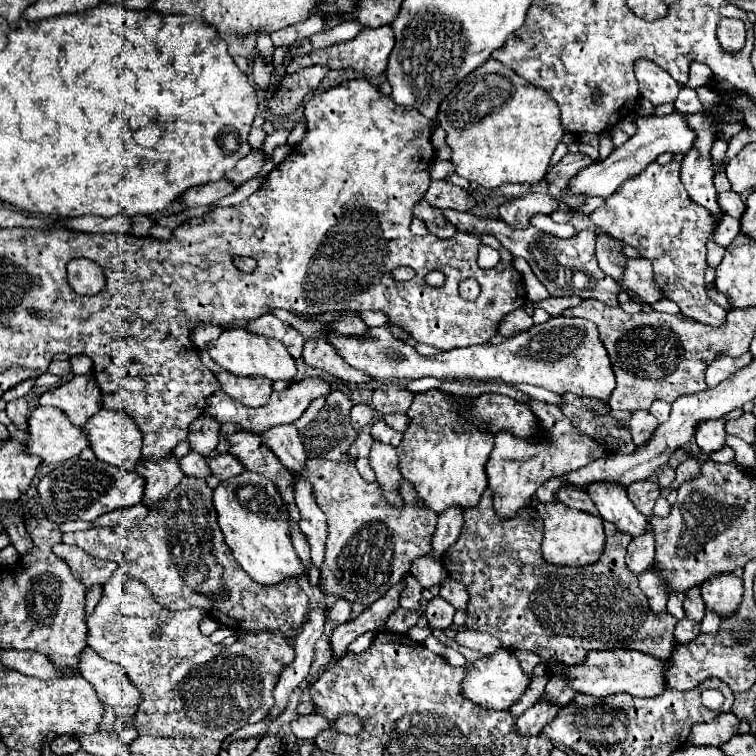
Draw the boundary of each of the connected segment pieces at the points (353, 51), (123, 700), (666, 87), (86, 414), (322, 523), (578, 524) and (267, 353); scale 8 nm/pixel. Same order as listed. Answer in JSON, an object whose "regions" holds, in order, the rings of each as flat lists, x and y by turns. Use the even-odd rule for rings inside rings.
{"regions":[[[380,26,380,28,368,28,362,30,356,38,346,40,346,42,336,42,328,48,322,50,312,50,310,54,302,54,302,56,294,56,292,62,286,66,288,72,296,72,304,66,312,66,312,64,324,64,330,70,342,70,342,68,352,68,356,72,362,72,366,78,372,76,380,76,386,72,386,64,388,64,388,56,394,48,394,32,390,26]],[[90,648,80,656,80,674,94,686,104,706,136,706,140,704,140,692,130,682,120,664,108,662]],[[640,58,634,62,634,74,636,74,636,80,640,84,640,96,650,100,654,106,672,104,676,100,680,86,658,64]],[[92,374,74,376,66,384,40,396,42,406,62,408,72,424,84,426,90,416,102,410,102,392]],[[296,476,296,504,300,510,300,532,306,536,310,544,310,556,312,564,320,570,322,560,324,560,324,540,326,540,326,520,324,512,316,508,316,500,312,500,312,488]],[[538,502,536,510,544,520,544,540,542,540,542,554,544,560,550,564,564,564,564,566,584,566,592,564,600,558,604,550,604,526,600,516,592,516,588,512,572,510,560,502]],[[238,326,226,328,220,334,220,338,216,338,208,344,208,354,216,364,220,364,222,368,230,370,236,376,260,374,260,376,266,376,270,380,288,380,288,382,292,382,296,376,294,358,288,354,286,346,280,340,248,332,246,328,238,328]]]}

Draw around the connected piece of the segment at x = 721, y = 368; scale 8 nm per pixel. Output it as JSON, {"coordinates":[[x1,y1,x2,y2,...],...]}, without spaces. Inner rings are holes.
{"coordinates":[[718,354,714,358,714,362,706,368,706,386,716,388,722,380,732,376,736,370,744,368,750,360,752,360,750,354,744,354,744,356,738,356,738,358,728,356,728,354]]}

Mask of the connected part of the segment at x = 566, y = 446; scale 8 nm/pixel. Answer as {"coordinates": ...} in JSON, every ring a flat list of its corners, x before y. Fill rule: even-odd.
{"coordinates":[[528,400,526,406,538,420,538,438,520,440,512,432,500,430,486,466,488,486,496,492,496,512,500,512,500,516,514,516,522,506,530,504,536,488,542,482,550,478,562,478,568,472,588,464,588,460,596,460,598,456,608,454,604,446,596,444,582,432,576,432,558,406,540,400]]}

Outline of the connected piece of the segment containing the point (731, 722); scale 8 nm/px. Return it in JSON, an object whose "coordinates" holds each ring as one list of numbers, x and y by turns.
{"coordinates":[[732,712,718,714,710,722,694,724,692,732,688,736,688,744,694,744,694,746,722,746,732,736,738,734,738,724,740,724,740,720]]}

